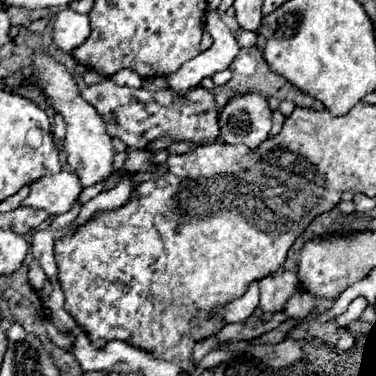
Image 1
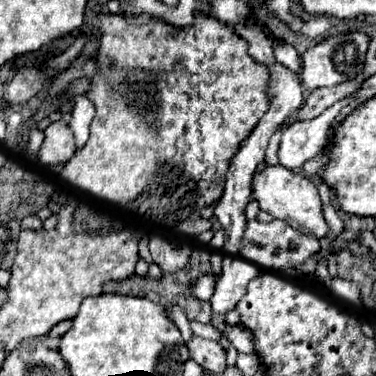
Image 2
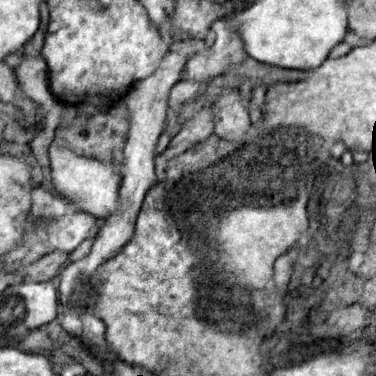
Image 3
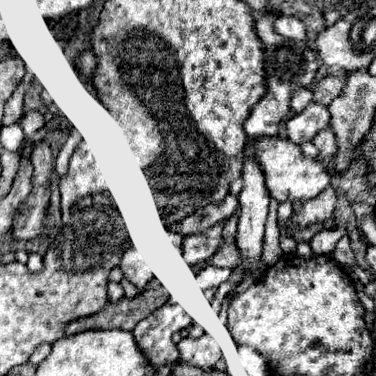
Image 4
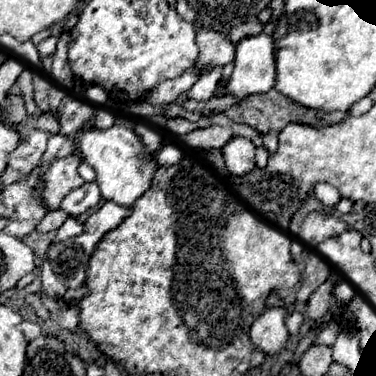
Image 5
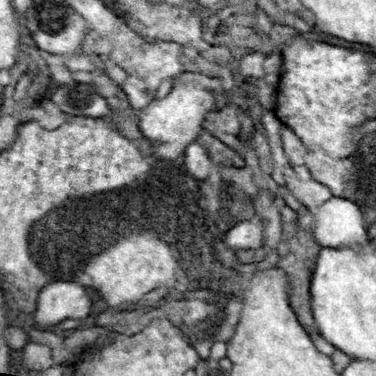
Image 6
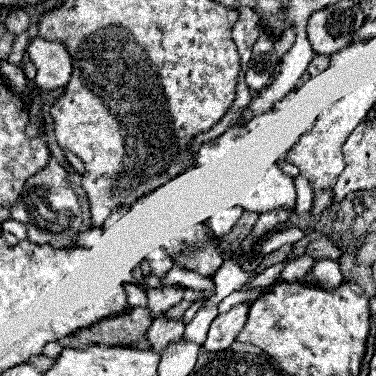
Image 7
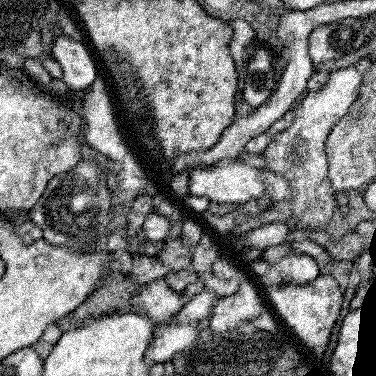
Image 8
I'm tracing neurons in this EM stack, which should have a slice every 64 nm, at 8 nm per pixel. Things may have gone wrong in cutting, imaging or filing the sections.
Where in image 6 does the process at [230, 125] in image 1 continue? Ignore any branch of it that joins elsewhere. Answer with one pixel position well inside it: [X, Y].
[245, 234]

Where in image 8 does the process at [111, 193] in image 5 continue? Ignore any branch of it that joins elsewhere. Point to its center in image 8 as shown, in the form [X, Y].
[231, 181]

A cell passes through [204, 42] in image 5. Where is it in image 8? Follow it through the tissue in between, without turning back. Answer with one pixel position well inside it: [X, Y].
[246, 304]

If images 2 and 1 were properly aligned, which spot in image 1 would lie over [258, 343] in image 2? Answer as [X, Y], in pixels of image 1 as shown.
[197, 9]

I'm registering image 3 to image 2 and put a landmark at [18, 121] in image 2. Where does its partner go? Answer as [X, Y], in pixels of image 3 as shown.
[340, 289]

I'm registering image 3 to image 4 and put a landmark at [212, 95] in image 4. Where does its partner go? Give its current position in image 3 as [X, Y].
[159, 267]

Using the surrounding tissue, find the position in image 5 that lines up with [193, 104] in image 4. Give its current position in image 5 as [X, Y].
[169, 251]

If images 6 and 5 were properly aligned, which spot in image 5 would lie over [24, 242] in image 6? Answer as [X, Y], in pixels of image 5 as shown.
[206, 351]

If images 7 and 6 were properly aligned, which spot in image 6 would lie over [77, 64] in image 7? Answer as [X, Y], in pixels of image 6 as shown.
[63, 277]

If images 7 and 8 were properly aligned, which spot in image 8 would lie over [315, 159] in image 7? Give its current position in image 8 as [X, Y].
[296, 157]

